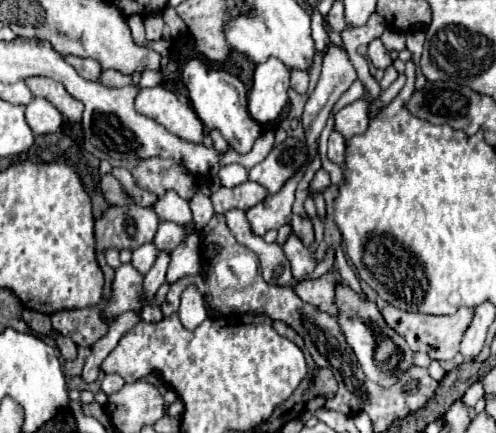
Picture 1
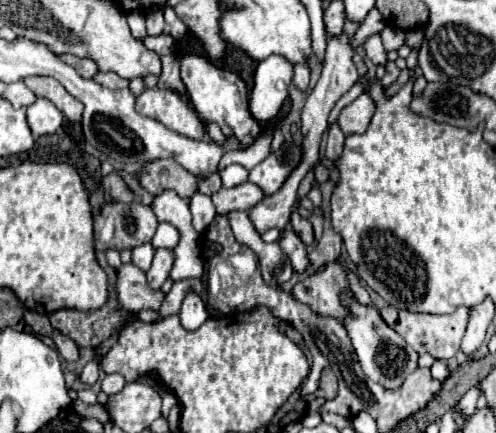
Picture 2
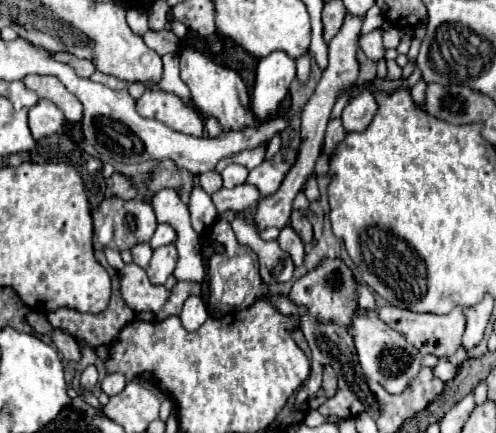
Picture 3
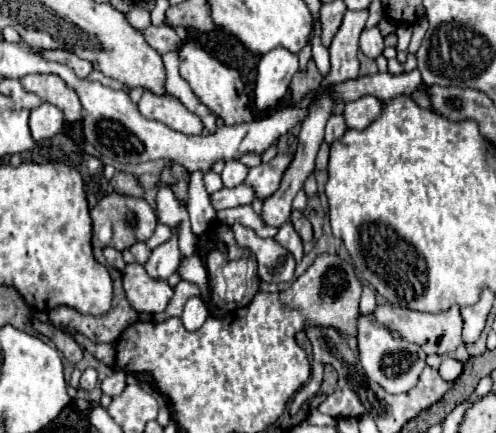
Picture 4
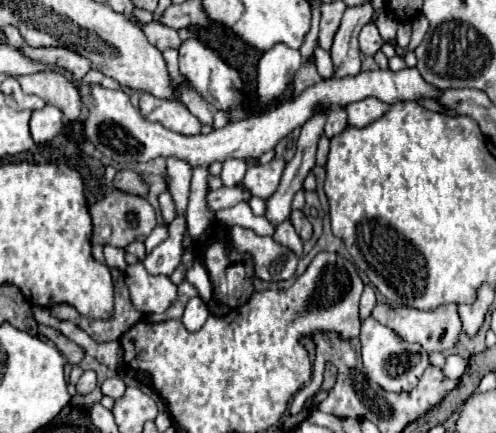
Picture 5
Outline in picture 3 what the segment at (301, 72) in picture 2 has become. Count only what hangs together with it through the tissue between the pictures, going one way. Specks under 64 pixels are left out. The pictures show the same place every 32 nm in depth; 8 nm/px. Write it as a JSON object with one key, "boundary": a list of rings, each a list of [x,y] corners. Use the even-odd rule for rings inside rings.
{"boundary":[[[304,52],[304,56],[300,56],[296,72],[298,72],[298,80],[300,82],[308,80],[308,74],[310,74],[310,52]]]}

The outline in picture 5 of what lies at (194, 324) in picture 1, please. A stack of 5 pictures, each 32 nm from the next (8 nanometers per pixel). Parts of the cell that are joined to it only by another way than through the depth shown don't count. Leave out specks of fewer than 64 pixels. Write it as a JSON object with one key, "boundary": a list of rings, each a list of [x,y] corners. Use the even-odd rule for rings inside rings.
{"boundary":[[[196,296],[196,298],[192,298],[192,300],[186,304],[182,322],[184,322],[184,326],[186,326],[190,332],[196,332],[196,330],[200,330],[200,328],[204,326],[204,322],[206,322],[208,316],[210,316],[208,306]]]}

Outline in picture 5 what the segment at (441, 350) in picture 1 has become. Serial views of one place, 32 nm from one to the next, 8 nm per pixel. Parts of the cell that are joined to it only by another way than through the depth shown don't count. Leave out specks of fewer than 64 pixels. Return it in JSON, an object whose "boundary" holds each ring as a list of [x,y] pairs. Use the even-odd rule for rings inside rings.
{"boundary":[[[376,304],[372,316],[382,322],[384,326],[392,328],[400,338],[408,342],[422,344],[428,352],[444,352],[450,350],[458,342],[458,334],[462,330],[462,322],[458,318],[454,304],[444,304],[434,310],[416,310],[408,306],[390,306],[390,304]]]}

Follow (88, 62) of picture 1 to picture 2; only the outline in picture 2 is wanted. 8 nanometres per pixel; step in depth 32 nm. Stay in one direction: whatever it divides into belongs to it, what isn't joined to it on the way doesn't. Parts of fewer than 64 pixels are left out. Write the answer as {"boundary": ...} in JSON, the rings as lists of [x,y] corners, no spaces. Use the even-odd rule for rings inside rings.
{"boundary":[[[60,54],[60,60],[70,64],[82,78],[92,78],[98,72],[96,62],[88,60],[88,58],[78,58],[78,56],[72,56],[72,54]]]}

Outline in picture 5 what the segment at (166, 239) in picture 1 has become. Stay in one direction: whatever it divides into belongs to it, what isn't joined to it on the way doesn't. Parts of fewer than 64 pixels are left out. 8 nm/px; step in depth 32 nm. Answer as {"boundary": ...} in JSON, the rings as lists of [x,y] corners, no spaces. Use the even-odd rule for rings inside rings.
{"boundary":[[[156,226],[154,230],[152,230],[152,234],[144,240],[144,246],[146,246],[146,252],[152,252],[152,248],[156,248],[164,238],[168,236],[168,230],[166,230],[166,226]]]}

